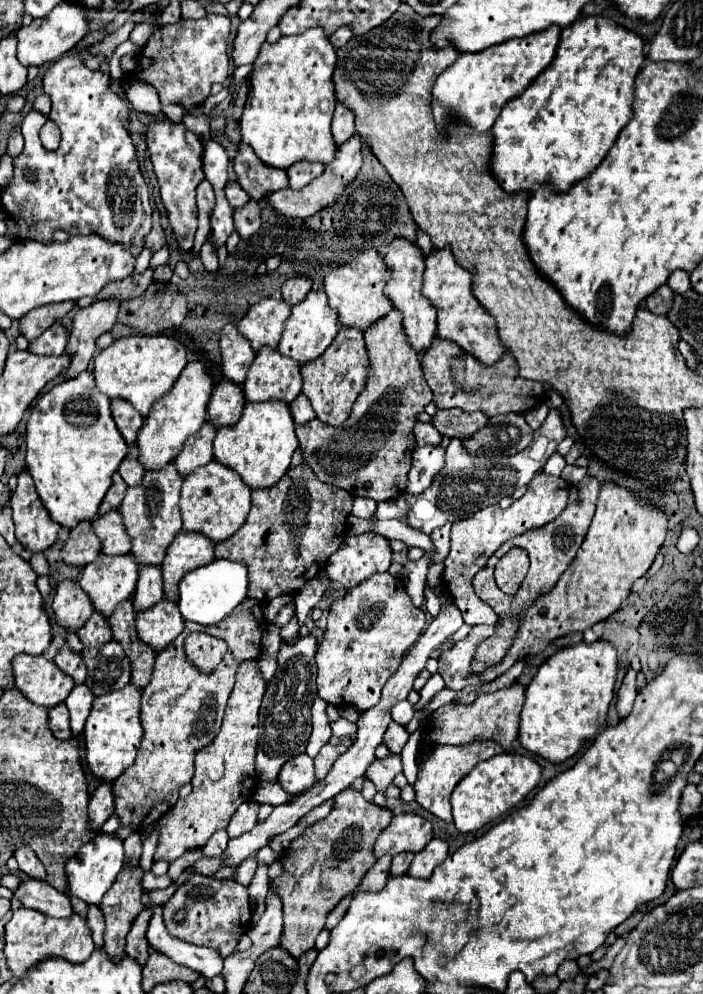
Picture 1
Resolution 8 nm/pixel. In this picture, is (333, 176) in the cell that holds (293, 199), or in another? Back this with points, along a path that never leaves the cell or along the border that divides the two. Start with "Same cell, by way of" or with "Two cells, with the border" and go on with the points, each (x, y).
Same cell, by way of (314, 195)

